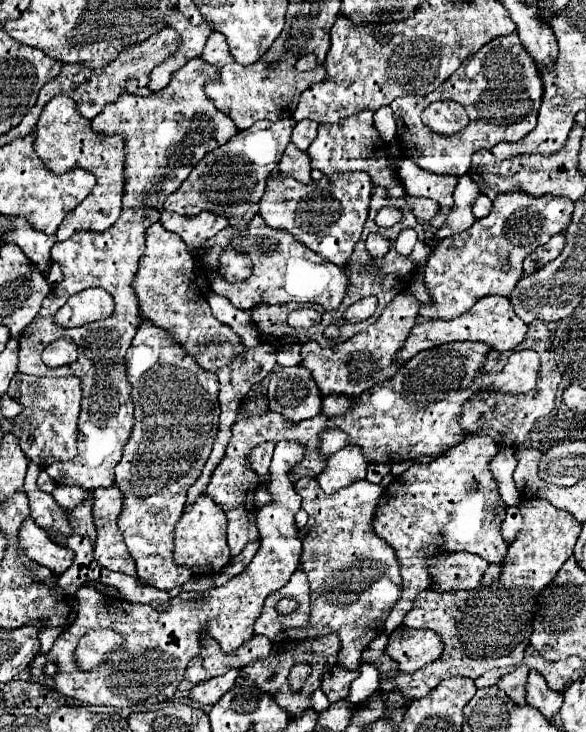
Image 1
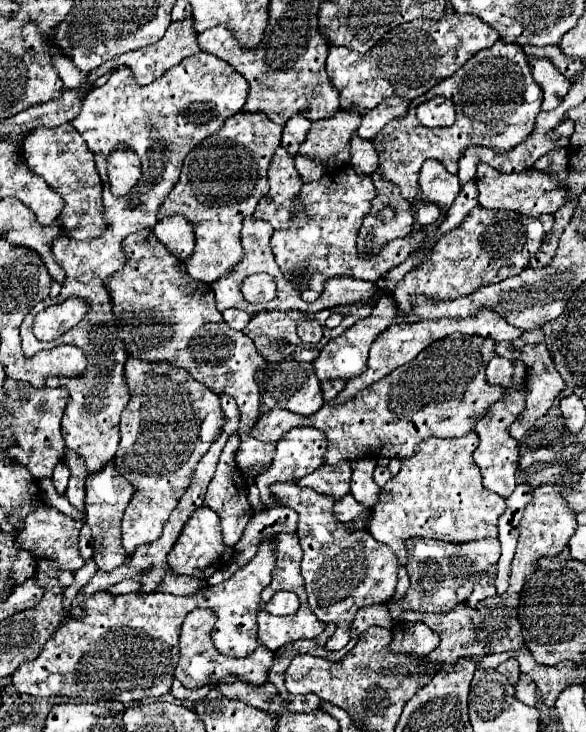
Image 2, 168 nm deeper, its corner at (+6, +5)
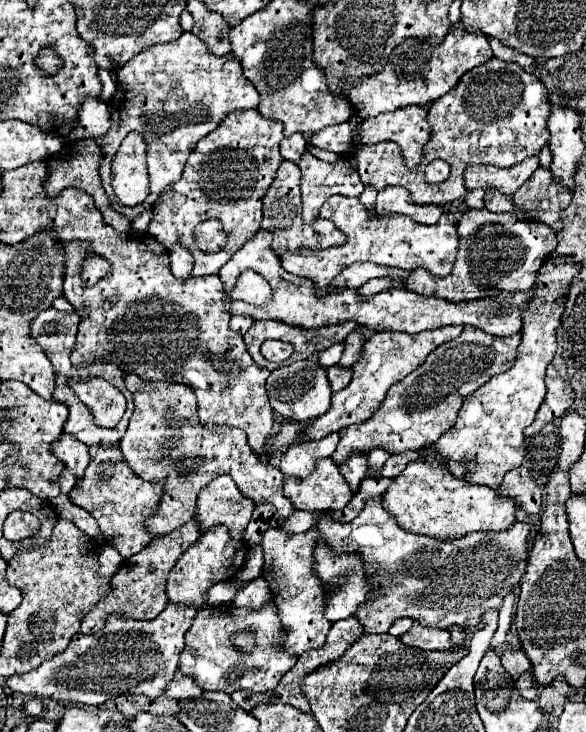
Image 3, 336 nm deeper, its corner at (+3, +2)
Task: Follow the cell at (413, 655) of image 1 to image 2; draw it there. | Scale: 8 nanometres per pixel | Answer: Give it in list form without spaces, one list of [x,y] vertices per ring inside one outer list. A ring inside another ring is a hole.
[[[396,622],[392,628],[392,644],[388,648],[396,654],[428,656],[438,642],[440,636],[424,622]]]

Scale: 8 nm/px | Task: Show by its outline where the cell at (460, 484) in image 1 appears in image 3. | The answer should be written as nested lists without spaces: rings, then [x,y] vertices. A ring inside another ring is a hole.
[[[429,453],[425,461],[409,463],[403,473],[391,481],[381,503],[401,527],[435,539],[455,539],[473,531],[505,531],[515,521],[515,501],[497,499],[491,487],[469,485],[455,479],[433,453]]]

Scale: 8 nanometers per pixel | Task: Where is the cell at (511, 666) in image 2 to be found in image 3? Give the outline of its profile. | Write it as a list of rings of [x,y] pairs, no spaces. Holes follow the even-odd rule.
[[[505,649],[501,653],[501,663],[513,679],[519,679],[527,669],[531,669],[531,663],[529,663],[527,655],[519,649]]]

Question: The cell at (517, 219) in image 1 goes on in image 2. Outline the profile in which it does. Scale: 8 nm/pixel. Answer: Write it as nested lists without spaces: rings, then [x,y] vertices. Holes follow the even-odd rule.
[[[476,206],[468,218],[444,234],[430,256],[414,270],[410,270],[402,282],[398,282],[392,296],[396,296],[396,304],[400,312],[412,312],[412,296],[428,296],[430,300],[456,300],[458,296],[468,296],[482,284],[502,282],[508,276],[520,274],[532,254],[540,248],[542,238],[550,232],[554,220],[552,214],[546,216],[524,216],[520,212],[510,210],[488,210]]]

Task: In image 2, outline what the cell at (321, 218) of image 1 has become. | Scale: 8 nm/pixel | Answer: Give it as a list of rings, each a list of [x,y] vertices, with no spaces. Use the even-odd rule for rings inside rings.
[[[352,166],[334,168],[326,172],[320,182],[314,182],[314,196],[296,196],[292,224],[282,230],[274,230],[272,234],[272,252],[282,272],[290,276],[290,272],[302,272],[308,284],[302,288],[302,298],[306,302],[314,302],[320,292],[324,280],[332,276],[352,276],[360,280],[376,282],[382,274],[404,262],[414,250],[422,248],[426,236],[422,232],[414,232],[408,238],[398,238],[388,242],[388,254],[374,256],[370,260],[360,260],[356,250],[356,236],[362,226],[364,214],[370,210],[370,202],[376,196],[376,188],[370,176],[360,176]]]

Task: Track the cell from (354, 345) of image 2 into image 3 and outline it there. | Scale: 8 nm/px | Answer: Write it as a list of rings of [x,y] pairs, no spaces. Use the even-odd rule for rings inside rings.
[[[349,333],[349,337],[345,339],[345,351],[343,351],[343,357],[339,361],[341,367],[351,367],[355,363],[355,359],[361,357],[361,349],[363,349],[363,335],[357,335],[357,333]]]

